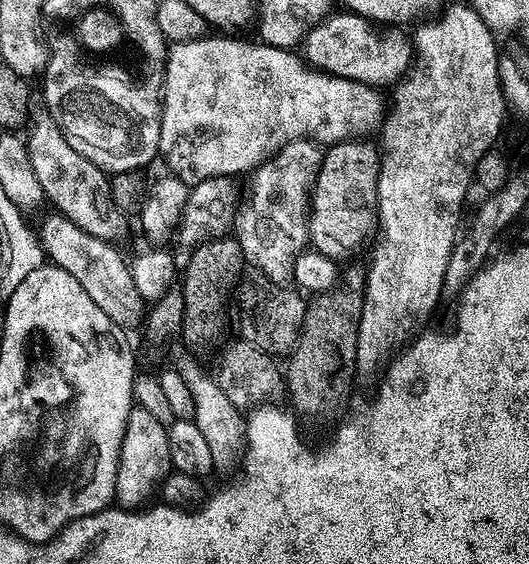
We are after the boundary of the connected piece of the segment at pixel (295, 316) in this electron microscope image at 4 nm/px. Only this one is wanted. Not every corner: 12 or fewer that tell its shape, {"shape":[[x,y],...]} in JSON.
{"shape":[[254,274],[238,284],[238,333],[271,354],[298,341],[301,291]]}

